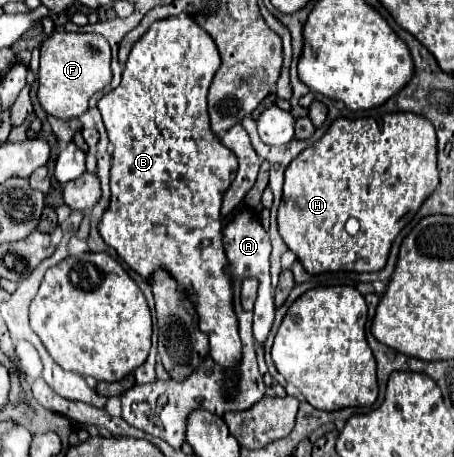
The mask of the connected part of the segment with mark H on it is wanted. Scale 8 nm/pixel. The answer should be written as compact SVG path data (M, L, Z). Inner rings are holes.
M415 113L338 118L315 145L299 153L287 167L277 217L279 235L311 275L333 271L375 273L385 267L393 239L437 187L437 137L431 121Z

